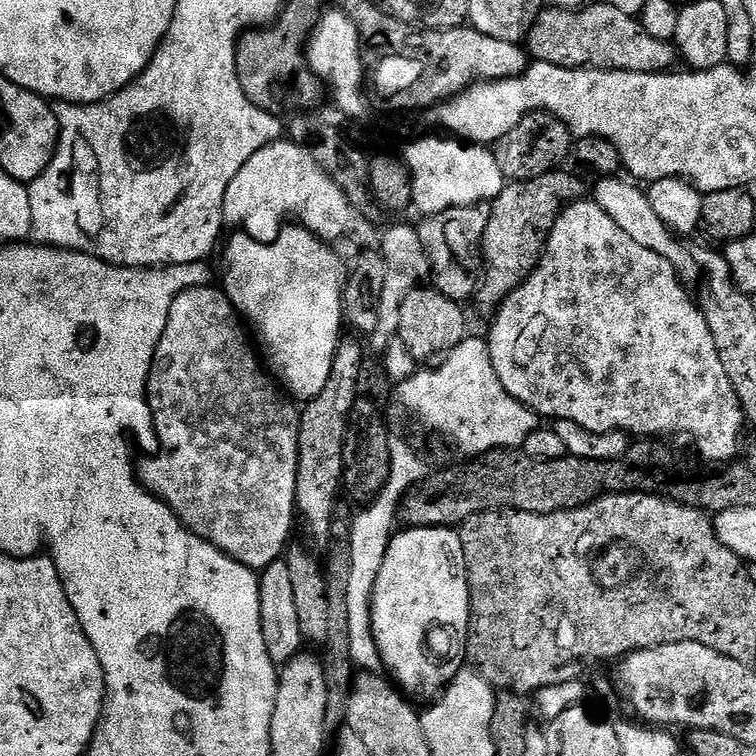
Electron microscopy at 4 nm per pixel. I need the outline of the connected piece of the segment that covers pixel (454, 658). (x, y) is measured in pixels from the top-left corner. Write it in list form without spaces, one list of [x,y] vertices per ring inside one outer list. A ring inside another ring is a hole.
[[[405,527],[400,531],[388,543],[382,570],[378,570],[378,578],[374,582],[372,633],[380,651],[381,665],[385,669],[388,667],[387,675],[394,681],[395,687],[409,697],[432,698],[443,692],[466,664],[464,647],[468,641],[470,618],[466,558],[462,554],[460,533],[456,528]]]

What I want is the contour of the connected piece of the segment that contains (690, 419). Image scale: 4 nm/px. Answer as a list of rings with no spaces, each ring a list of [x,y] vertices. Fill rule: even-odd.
[[[585,198],[576,200],[574,203],[565,206],[560,211],[560,216],[554,222],[554,230],[548,236],[548,243],[544,246],[544,255],[540,257],[539,264],[536,265],[534,271],[528,275],[528,279],[522,281],[520,285],[505,298],[503,304],[496,309],[491,317],[492,329],[486,333],[488,341],[488,349],[490,350],[490,362],[494,362],[494,374],[498,374],[498,382],[502,382],[502,386],[514,398],[518,398],[518,402],[525,404],[529,410],[536,413],[537,417],[544,418],[549,416],[552,422],[557,420],[565,420],[566,422],[574,422],[578,426],[582,426],[582,430],[590,430],[591,432],[626,432],[636,438],[672,438],[668,436],[684,436],[689,432],[692,440],[696,443],[696,448],[700,451],[700,456],[704,460],[713,460],[713,465],[720,466],[725,462],[731,462],[737,459],[740,448],[740,431],[746,428],[744,412],[740,408],[740,399],[734,390],[734,386],[730,382],[730,378],[726,374],[726,370],[722,366],[722,358],[718,354],[718,350],[714,346],[714,334],[710,334],[710,326],[706,322],[704,313],[700,310],[700,305],[688,292],[679,276],[677,276],[674,266],[670,266],[670,262],[666,262],[666,258],[662,258],[658,254],[654,254],[654,250],[646,250],[646,246],[638,246],[638,242],[634,242],[634,238],[630,238],[630,234],[626,234],[626,230],[622,230],[622,226],[618,226],[618,222],[614,222],[614,218],[610,218],[606,214],[606,210],[602,210],[602,206],[598,206],[595,199]]]

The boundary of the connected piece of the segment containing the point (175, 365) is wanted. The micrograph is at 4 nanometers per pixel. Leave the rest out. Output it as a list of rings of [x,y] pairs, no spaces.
[[[216,286],[207,288],[188,288],[182,294],[178,294],[178,298],[174,298],[174,306],[170,306],[170,314],[166,318],[166,330],[162,330],[162,338],[158,342],[158,350],[152,359],[152,369],[148,371],[148,405],[152,411],[152,426],[156,430],[157,449],[154,454],[139,461],[138,479],[152,495],[157,496],[166,506],[170,506],[170,510],[176,517],[183,522],[184,527],[188,528],[195,536],[201,536],[206,542],[210,542],[218,550],[222,550],[230,558],[234,558],[238,562],[242,562],[245,566],[253,570],[262,570],[266,566],[270,566],[270,562],[281,559],[285,555],[286,549],[289,547],[288,535],[292,532],[292,520],[297,519],[296,511],[296,475],[298,474],[298,434],[300,433],[300,412],[297,405],[278,387],[277,381],[262,367],[261,361],[258,359],[258,352],[248,345],[248,340],[244,337],[245,325],[242,323],[241,317],[238,315],[236,308],[230,302],[230,298],[226,293]]]

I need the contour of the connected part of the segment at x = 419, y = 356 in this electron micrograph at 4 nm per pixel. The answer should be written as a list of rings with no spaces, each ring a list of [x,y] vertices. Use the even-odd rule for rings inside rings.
[[[421,286],[410,290],[410,294],[406,294],[406,302],[402,302],[402,319],[398,321],[400,327],[398,337],[405,344],[406,350],[416,360],[417,365],[435,366],[439,364],[466,339],[470,329],[468,329],[468,320],[464,317],[464,312],[460,308],[463,307],[457,301],[446,298],[435,286]]]

